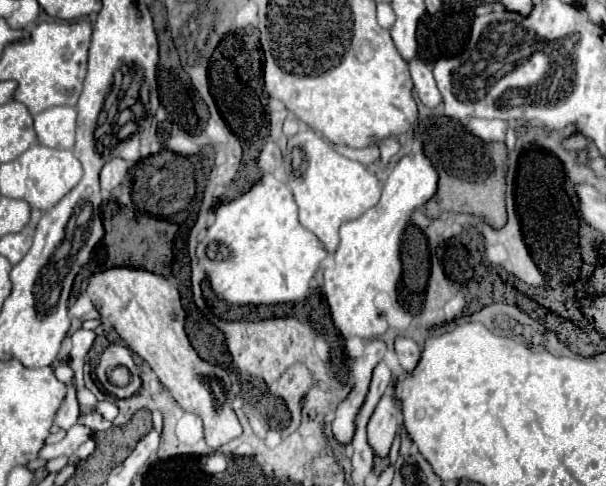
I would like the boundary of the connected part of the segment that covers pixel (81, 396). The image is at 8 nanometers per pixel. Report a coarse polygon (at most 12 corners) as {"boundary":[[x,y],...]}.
{"boundary":[[86,388],[77,391],[81,409],[93,408],[97,403],[94,394]]}

